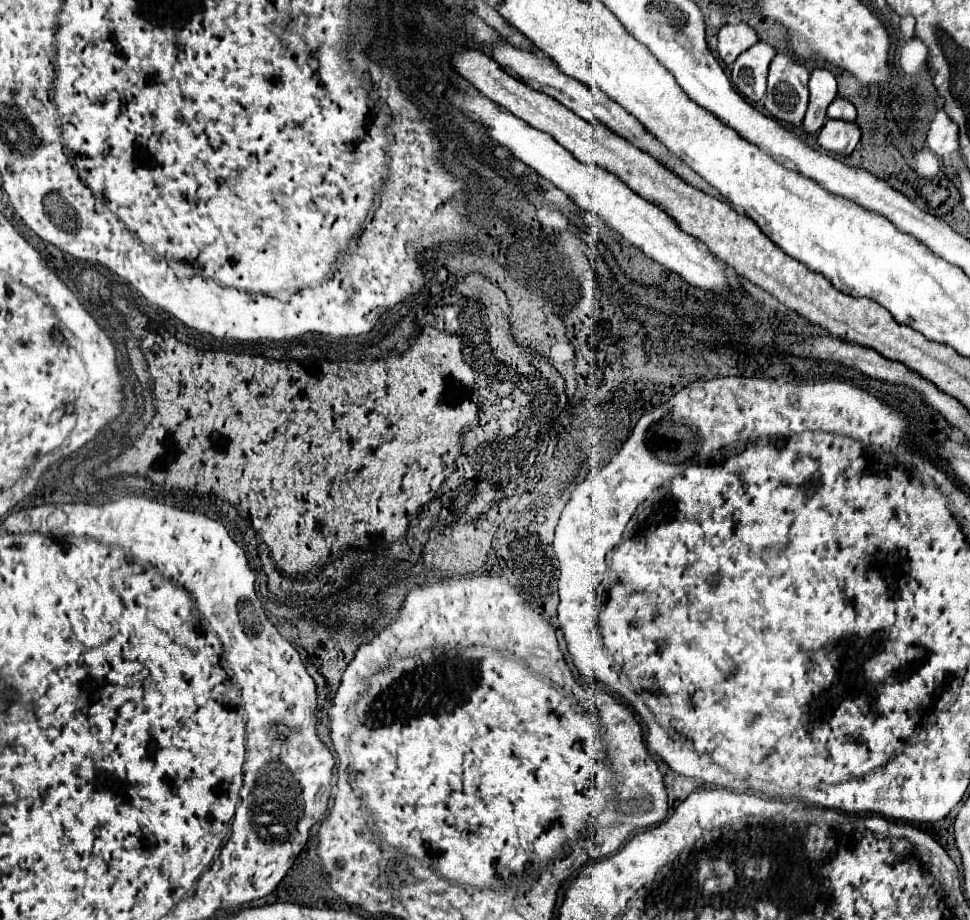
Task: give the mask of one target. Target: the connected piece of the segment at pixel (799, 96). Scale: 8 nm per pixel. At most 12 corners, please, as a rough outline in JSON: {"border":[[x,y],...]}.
{"border":[[786,53],[770,63],[764,107],[800,125],[810,71]]}

